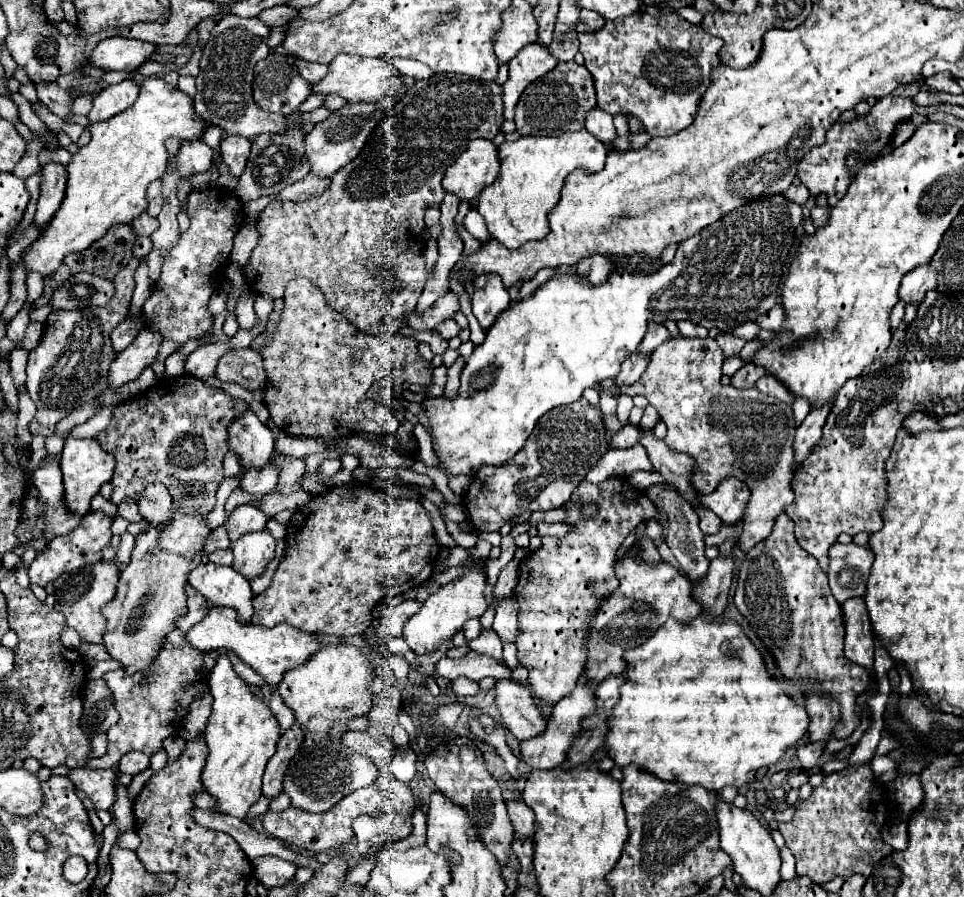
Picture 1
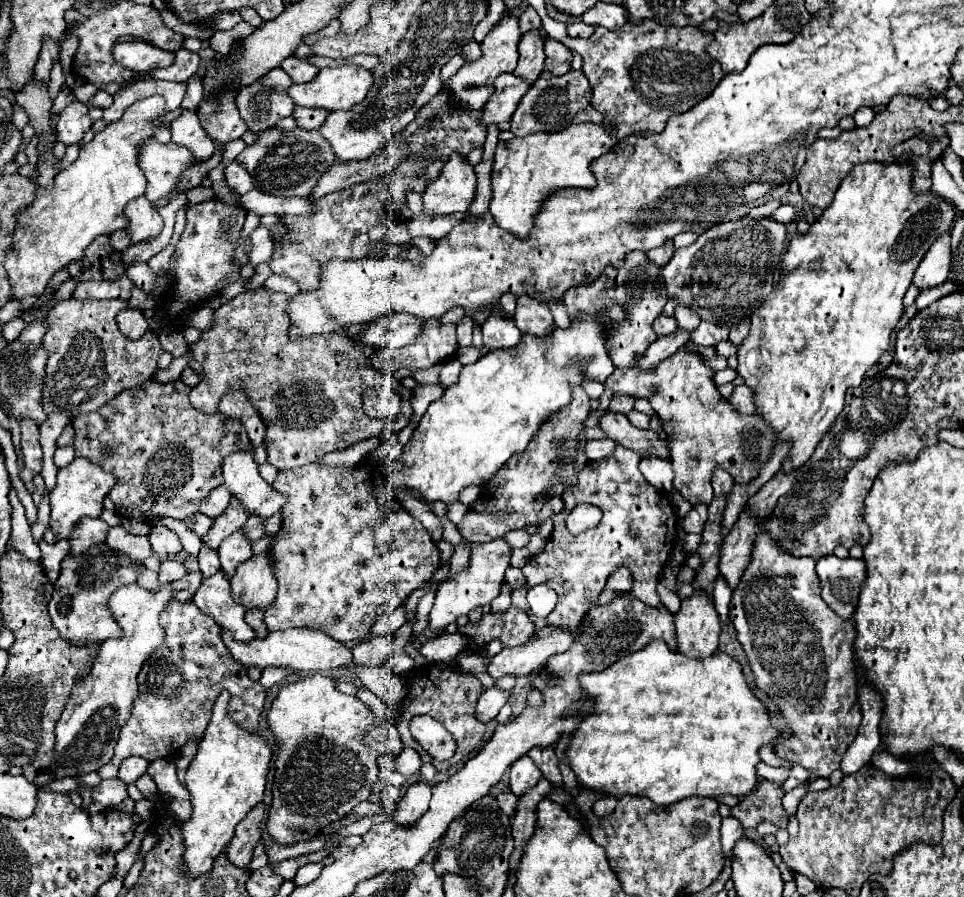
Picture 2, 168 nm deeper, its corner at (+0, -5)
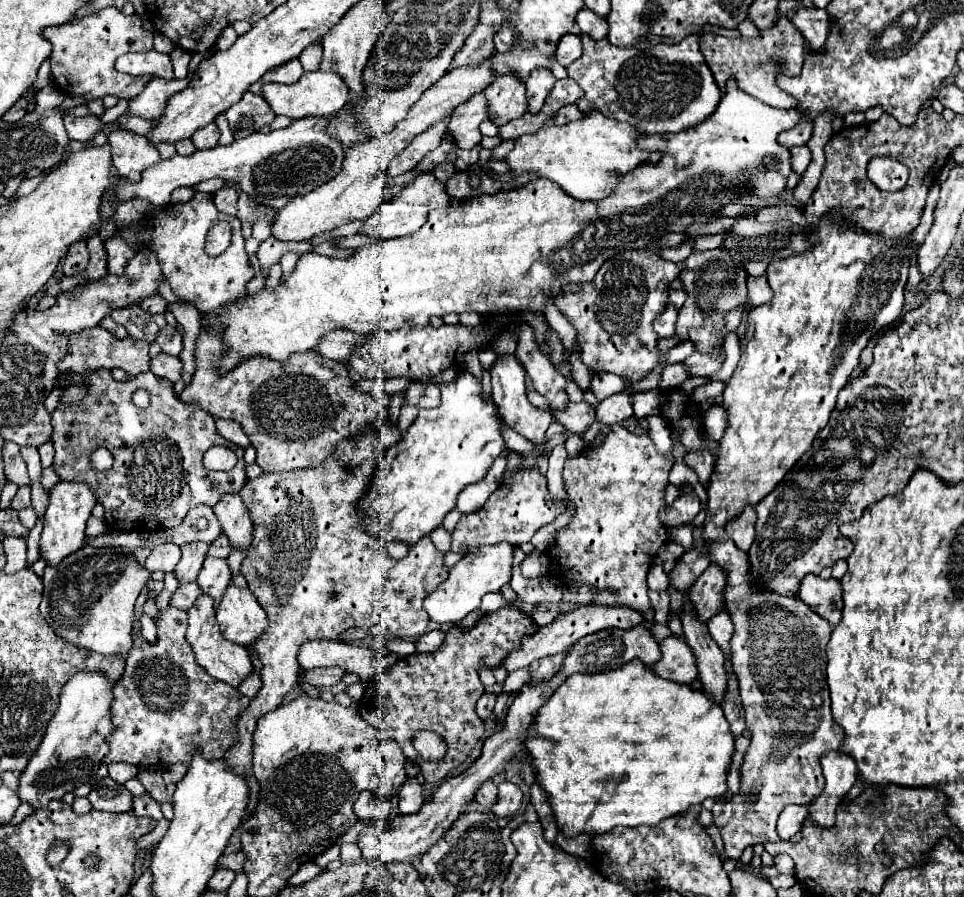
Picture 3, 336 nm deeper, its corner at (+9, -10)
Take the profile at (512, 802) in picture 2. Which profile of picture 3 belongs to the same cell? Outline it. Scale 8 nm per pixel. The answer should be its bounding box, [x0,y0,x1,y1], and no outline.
[474,781,498,809]

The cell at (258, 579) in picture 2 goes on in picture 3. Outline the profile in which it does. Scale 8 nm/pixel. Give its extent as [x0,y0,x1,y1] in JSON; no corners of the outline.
[216,585,266,645]

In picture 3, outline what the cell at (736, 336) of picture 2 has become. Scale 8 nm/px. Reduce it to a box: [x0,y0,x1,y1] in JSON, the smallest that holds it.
[682,351,724,377]

